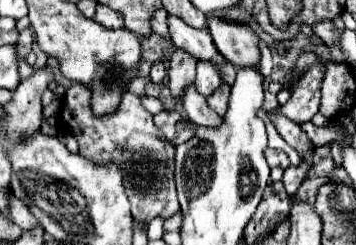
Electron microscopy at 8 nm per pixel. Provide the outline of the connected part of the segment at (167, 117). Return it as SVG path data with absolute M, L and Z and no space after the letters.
M161 111L161 113L153 115L153 121L155 121L155 127L159 129L159 133L173 145L181 145L195 135L193 129L183 129L183 131L175 129L175 123L181 121L181 115L177 111Z

